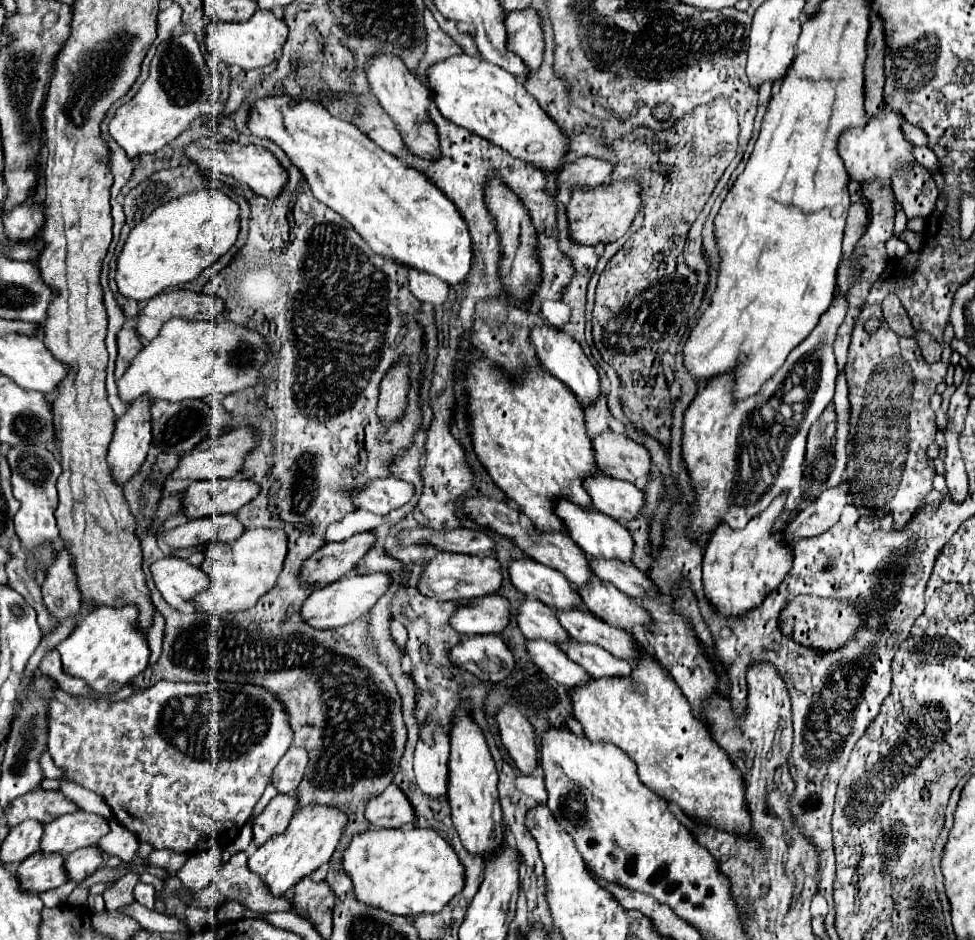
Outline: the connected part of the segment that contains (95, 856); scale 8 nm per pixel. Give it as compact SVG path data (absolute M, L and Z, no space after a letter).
M97 844L79 848L79 850L75 850L73 854L69 854L65 858L65 868L67 868L69 880L81 880L83 882L101 864L103 864L103 852L101 852L101 848Z

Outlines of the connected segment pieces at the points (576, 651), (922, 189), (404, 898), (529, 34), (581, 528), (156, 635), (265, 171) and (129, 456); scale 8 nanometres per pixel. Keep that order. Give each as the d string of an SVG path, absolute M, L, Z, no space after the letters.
M569 642L559 646L573 662L585 668L585 672L591 678L621 678L621 676L631 676L631 664L615 658L613 654L605 652L599 646L591 644L581 644L581 642Z
M919 166L915 170L915 178L905 176L893 176L893 192L897 200L905 208L905 216L909 220L913 218L927 218L929 212L935 210L939 192L931 178L931 174Z
M369 828L363 834L355 834L343 854L343 868L353 880L355 896L361 902L409 918L443 910L443 906L447 906L465 888L465 866L461 864L453 846L433 828Z
M523 8L507 16L509 44L515 54L519 54L529 70L537 70L543 62L545 38L543 38L543 18L535 8Z
M561 500L559 502L559 510L557 510L559 518L563 518L569 536L575 540L575 544L591 558L607 558L607 560L621 560L621 562L631 562L633 558L633 536L631 532L621 526L619 522L615 522L611 516L603 516L599 510L581 510L579 506L575 506L569 500Z
M155 609L155 613L153 616L153 625L149 629L147 635L149 648L151 650L151 654L149 657L149 664L154 664L161 655L164 627L165 627L164 618L160 614L160 612Z
M203 138L203 140L197 140L197 142L189 144L185 148L185 154L195 164L199 164L201 170L205 170L205 172L217 170L217 172L223 172L227 176L233 176L235 180L247 184L253 192L265 196L267 200L279 198L289 184L289 172L281 166L281 162L269 150L265 150L261 146L253 146L253 144L243 146L239 142L229 142L229 140L213 142L211 138Z
M143 396L127 406L127 412L115 420L113 440L109 444L109 466L117 482L127 482L139 472L151 444L151 398Z

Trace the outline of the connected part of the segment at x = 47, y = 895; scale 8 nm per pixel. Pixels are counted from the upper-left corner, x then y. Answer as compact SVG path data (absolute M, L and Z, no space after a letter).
M67 881L58 888L45 891L39 894L39 897L44 903L45 907L56 907L67 901L69 894L78 886L79 883L74 881Z

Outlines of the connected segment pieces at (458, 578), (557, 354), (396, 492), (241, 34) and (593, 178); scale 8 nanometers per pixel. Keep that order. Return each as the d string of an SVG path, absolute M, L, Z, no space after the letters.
M445 552L445 554L441 554L429 562L429 566L425 568L425 572L419 580L419 590L427 596L437 598L437 600L465 602L471 598L495 594L501 588L501 582L503 582L503 568L493 554L477 556L477 554Z
M535 328L531 332L531 342L535 342L535 350L539 354L541 366L545 366L545 370L549 370L553 376L557 376L569 390L575 392L575 396L579 398L579 402L589 408L597 402L599 394L601 394L601 380L599 380L599 372L597 368L589 362L589 358L583 354L583 348L565 332L561 330L553 330L553 328Z
M389 476L389 478L383 478L383 480L369 482L355 496L355 506L369 510L377 516L385 516L387 512L407 504L413 498L413 494L415 494L413 484L403 482L395 476Z
M257 10L255 16L247 22L217 22L205 28L205 46L209 52L215 52L225 64L241 66L243 70L265 68L281 56L283 44L287 40L287 24L275 18L273 12Z
M583 156L577 158L571 164L565 164L563 170L559 172L559 182L565 186L599 186L599 184L607 184L611 180L611 174L615 170L615 164L601 160L601 158L593 158L593 156Z

